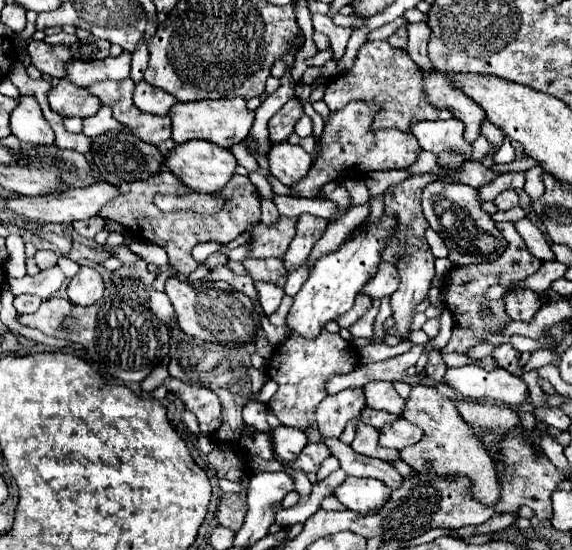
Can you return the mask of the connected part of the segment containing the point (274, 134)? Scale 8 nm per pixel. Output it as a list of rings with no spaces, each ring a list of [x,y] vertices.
[[[290,99],[270,121],[268,121],[268,131],[270,131],[270,143],[280,143],[286,141],[288,135],[294,131],[294,123],[300,119],[302,107],[298,99]]]

